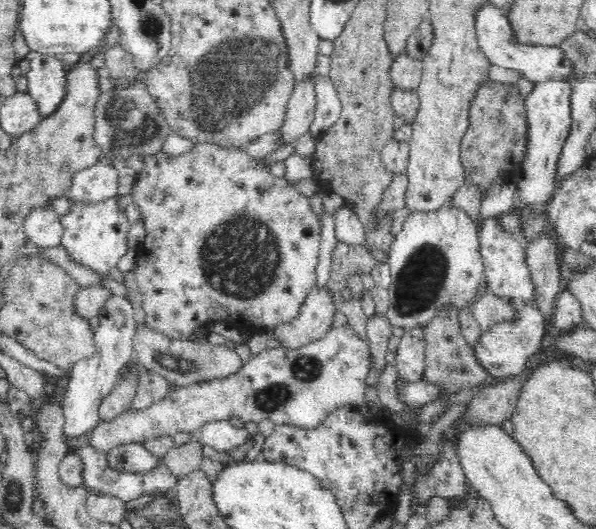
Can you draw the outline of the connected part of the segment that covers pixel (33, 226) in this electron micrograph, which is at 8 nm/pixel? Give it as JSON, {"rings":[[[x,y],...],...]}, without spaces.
{"rings":[[[48,204],[36,206],[23,220],[23,233],[39,251],[57,246],[62,232],[59,220],[60,216]]]}

